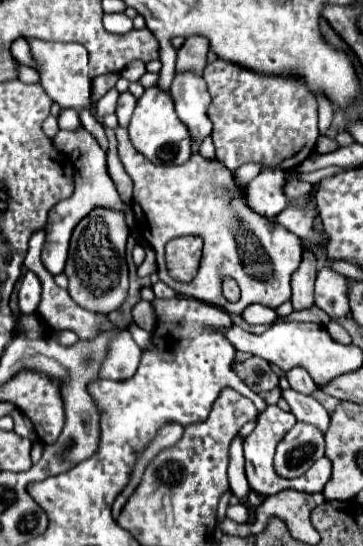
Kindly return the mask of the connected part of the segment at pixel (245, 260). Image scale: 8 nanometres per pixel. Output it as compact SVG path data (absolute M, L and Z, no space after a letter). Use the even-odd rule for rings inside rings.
M117 127L115 135L117 135L117 143L119 143L119 159L125 165L127 175L135 183L131 209L133 209L133 215L135 215L135 221L137 221L137 229L139 229L141 237L145 241L149 241L149 245L155 251L156 263L159 267L159 279L163 283L167 283L179 295L197 297L199 301L211 303L215 307L223 307L229 313L241 313L251 303L259 303L259 305L275 309L281 303L285 303L287 299L291 299L291 275L301 265L303 241L297 235L293 235L291 231L287 231L285 227L275 225L271 219L265 219L261 215L253 215L253 211L249 211L249 207L245 205L243 195L241 195L241 187L233 181L231 171L221 167L219 161L213 161L213 163L205 161L201 155L191 155L191 159L187 163L177 165L177 167L155 167L141 153L137 153L133 149L133 145L127 137L127 129ZM181 235L201 235L203 241L205 241L199 264L199 273L191 283L173 281L167 273L165 245L167 241L171 241L175 237L181 237ZM225 277L235 279L239 289L241 289L241 299L237 303L229 303L221 293L221 283L223 283Z

